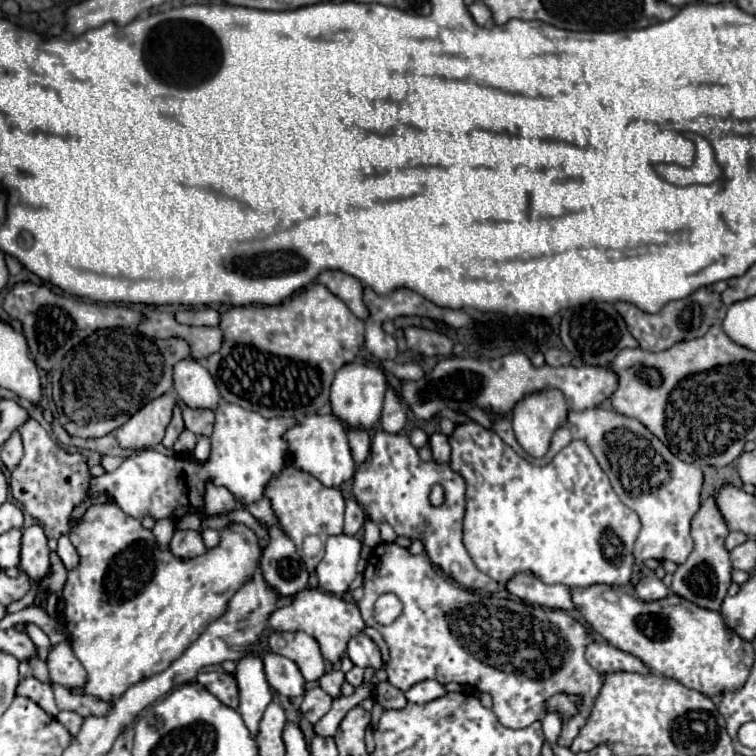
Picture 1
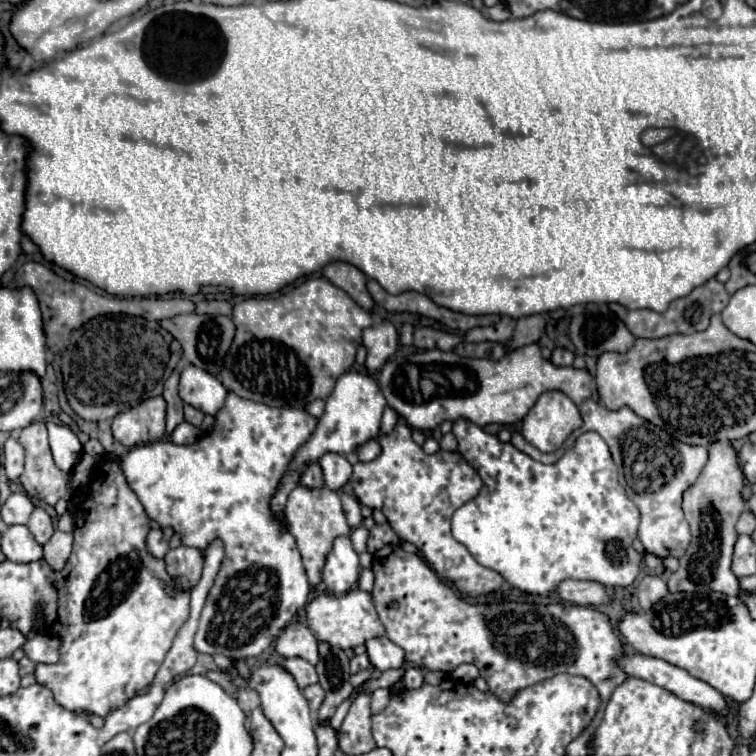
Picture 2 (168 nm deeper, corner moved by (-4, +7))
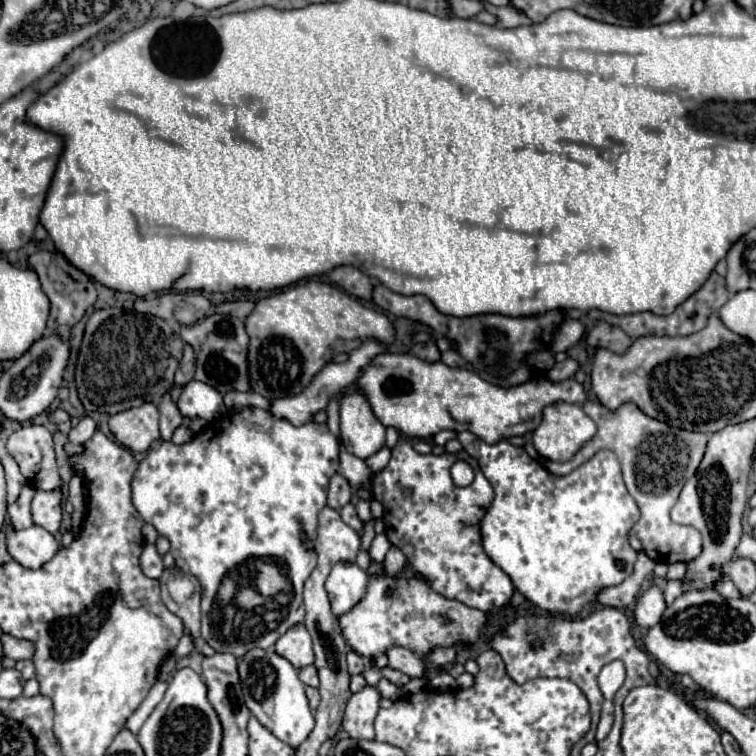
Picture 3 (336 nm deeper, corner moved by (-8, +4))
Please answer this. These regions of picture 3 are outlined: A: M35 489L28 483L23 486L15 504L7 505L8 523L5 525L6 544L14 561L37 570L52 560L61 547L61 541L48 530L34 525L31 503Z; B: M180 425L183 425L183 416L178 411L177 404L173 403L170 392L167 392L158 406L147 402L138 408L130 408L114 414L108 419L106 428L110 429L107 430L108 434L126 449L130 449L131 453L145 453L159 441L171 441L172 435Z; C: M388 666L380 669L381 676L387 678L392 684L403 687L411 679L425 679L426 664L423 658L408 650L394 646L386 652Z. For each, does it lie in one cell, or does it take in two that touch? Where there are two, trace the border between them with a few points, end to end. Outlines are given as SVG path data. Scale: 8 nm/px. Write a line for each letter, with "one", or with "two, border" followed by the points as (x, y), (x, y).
A: two, border (8, 523), (15, 529), (23, 529), (33, 525)
B: two, border (158, 406), (158, 428), (161, 440)
C: two, border (388, 667), (399, 669), (411, 678)

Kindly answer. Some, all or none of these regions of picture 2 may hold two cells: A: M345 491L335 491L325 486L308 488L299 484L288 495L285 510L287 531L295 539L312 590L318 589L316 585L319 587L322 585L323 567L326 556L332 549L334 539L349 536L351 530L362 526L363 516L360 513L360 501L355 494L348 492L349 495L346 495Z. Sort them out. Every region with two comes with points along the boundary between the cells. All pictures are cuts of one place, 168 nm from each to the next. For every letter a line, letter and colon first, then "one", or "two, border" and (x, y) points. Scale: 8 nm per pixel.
A: two, border (341, 491), (339, 497), (342, 510), (351, 529)

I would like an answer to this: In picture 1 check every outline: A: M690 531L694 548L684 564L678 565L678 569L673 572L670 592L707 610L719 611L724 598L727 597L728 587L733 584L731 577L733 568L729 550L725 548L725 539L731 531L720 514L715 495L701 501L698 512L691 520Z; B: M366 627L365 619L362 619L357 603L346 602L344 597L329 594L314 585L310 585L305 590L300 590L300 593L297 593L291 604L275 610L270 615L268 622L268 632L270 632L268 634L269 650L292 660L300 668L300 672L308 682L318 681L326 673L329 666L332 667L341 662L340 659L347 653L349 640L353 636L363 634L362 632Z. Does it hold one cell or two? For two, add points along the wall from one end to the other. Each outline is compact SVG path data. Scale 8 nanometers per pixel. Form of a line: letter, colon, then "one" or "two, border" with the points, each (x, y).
A: one
B: two, border (270, 632), (286, 630), (304, 631), (317, 643), (321, 658), (328, 666)

